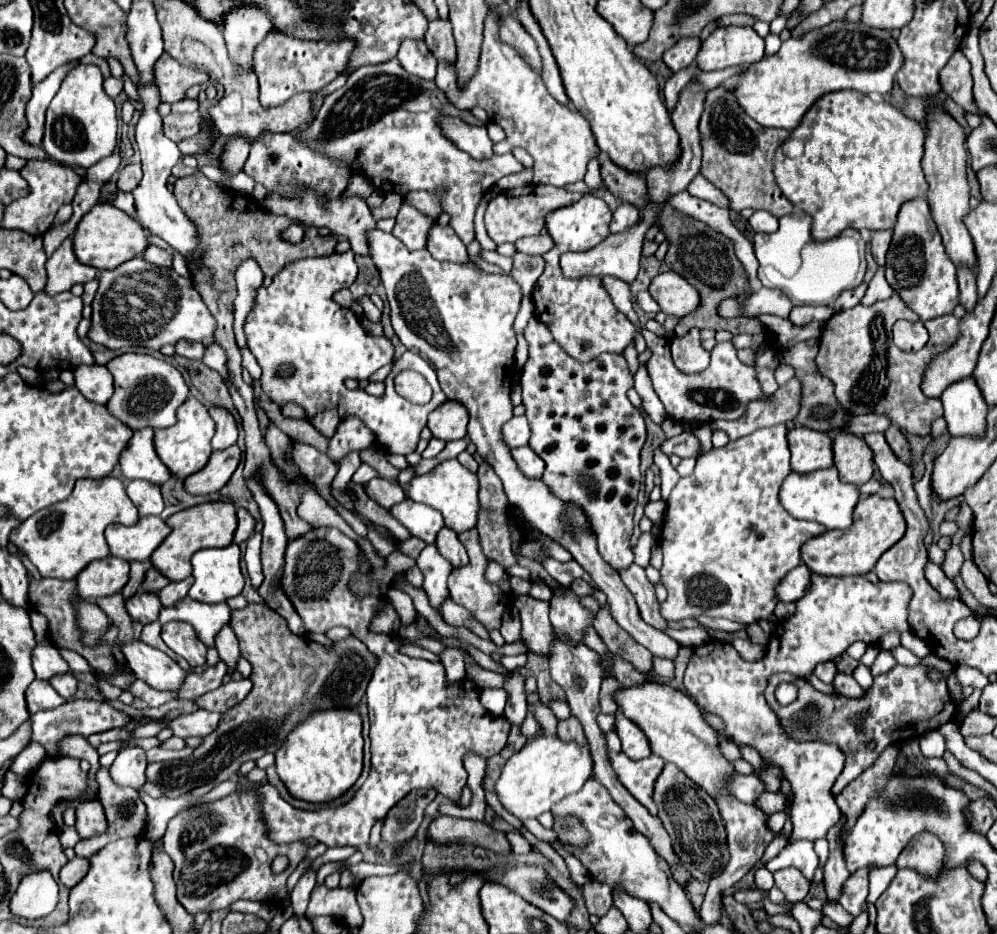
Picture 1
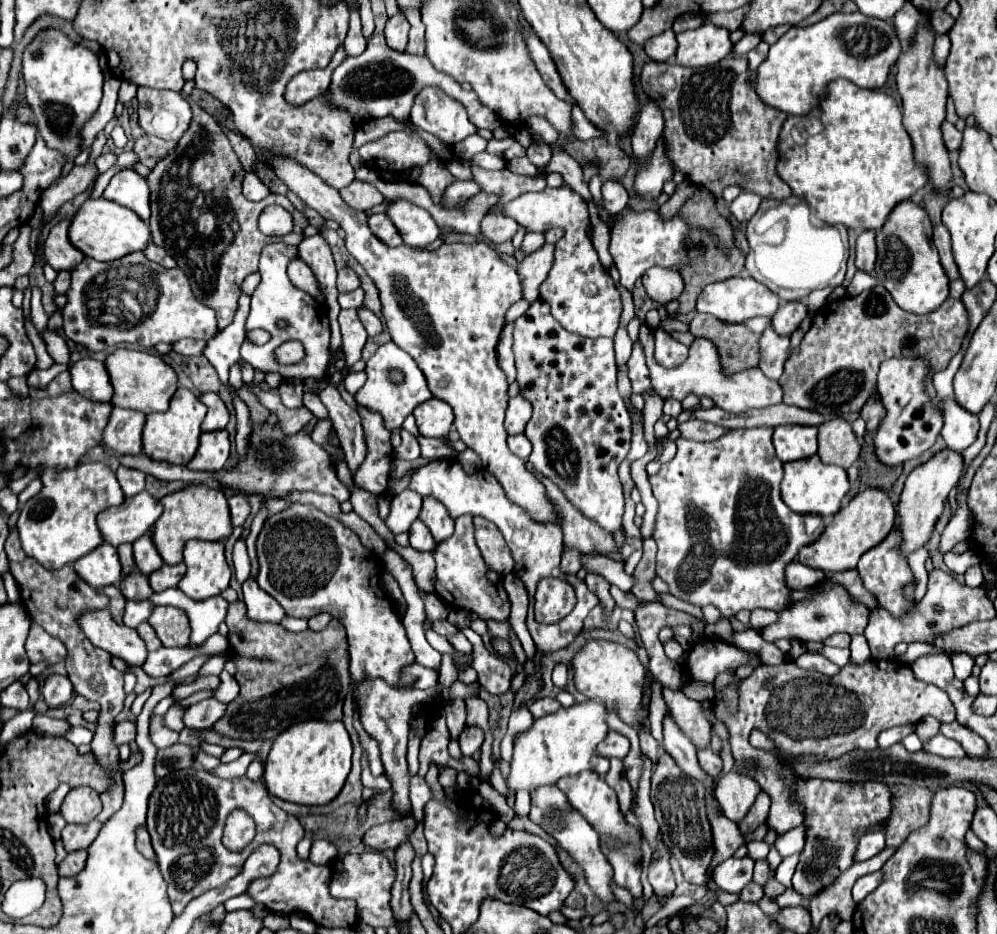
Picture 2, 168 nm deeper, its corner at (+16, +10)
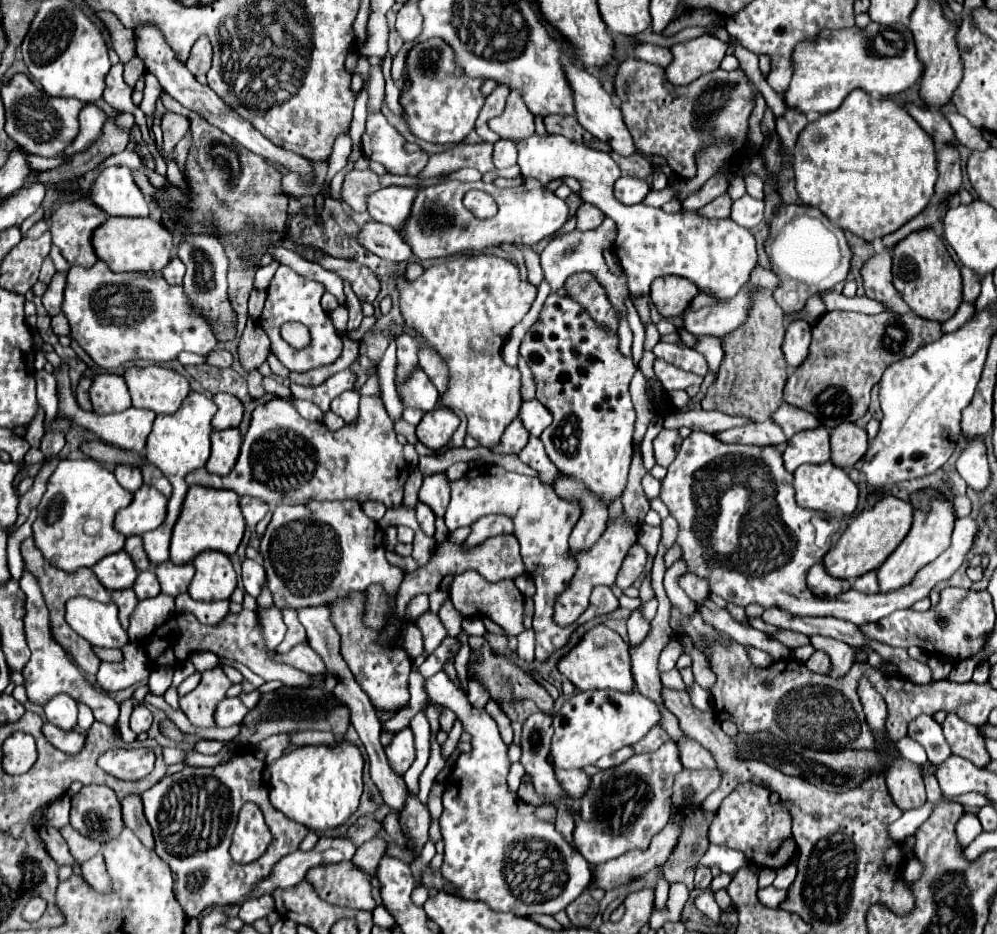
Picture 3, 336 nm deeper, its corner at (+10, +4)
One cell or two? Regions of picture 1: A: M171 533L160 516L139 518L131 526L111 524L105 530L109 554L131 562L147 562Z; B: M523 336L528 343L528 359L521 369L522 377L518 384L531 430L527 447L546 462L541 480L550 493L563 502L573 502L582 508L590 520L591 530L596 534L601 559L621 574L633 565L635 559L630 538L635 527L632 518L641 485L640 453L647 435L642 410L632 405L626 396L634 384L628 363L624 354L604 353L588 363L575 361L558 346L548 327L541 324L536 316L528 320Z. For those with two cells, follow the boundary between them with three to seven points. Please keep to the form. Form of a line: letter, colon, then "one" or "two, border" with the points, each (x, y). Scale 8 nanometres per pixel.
A: one
B: one

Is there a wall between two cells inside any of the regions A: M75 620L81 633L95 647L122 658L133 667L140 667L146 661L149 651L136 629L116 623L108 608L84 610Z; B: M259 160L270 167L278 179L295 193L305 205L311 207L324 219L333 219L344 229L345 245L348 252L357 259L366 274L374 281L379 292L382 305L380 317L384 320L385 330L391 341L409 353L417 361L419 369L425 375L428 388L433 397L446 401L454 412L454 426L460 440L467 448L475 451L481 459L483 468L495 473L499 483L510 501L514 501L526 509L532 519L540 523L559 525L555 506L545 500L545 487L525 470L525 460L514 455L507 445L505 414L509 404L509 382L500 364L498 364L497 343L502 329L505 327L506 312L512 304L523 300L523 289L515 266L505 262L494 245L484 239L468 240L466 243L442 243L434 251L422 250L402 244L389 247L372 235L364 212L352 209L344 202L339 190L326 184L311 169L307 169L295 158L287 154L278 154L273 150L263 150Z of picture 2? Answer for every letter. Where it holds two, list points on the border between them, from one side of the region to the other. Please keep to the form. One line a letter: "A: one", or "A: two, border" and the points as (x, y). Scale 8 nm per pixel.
A: one
B: one

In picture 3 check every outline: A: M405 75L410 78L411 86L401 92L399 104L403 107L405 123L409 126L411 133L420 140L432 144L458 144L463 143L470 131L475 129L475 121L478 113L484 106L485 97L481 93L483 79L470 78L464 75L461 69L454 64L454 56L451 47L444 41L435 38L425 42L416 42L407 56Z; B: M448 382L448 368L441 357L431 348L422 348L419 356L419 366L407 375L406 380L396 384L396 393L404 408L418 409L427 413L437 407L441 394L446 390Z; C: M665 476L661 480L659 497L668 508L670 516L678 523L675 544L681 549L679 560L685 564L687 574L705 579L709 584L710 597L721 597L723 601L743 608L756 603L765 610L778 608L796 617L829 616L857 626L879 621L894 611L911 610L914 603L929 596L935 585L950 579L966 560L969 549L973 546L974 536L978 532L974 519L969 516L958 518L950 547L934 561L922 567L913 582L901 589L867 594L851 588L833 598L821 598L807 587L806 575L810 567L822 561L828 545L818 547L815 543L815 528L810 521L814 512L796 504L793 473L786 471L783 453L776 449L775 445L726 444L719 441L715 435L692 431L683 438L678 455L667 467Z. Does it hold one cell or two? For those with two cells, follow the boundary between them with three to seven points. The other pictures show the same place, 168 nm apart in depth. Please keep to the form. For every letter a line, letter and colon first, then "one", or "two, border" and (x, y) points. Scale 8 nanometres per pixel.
A: one
B: two, border (420, 366), (430, 380), (441, 393)
C: one

